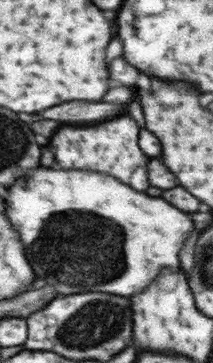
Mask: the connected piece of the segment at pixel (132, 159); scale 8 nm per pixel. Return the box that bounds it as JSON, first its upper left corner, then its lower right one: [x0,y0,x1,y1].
[50,116,148,190]

